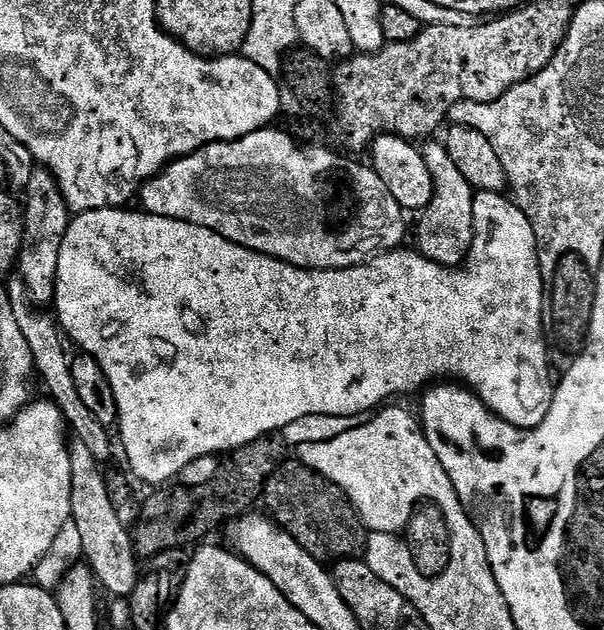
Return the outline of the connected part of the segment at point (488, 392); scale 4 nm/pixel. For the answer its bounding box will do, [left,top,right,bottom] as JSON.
[52,192,556,486]

